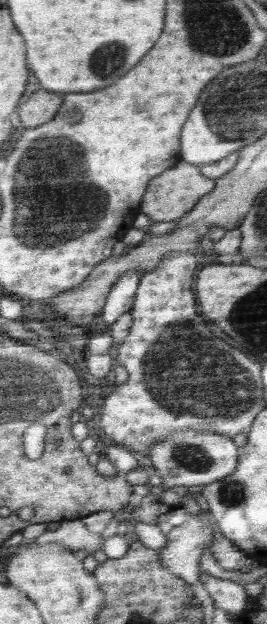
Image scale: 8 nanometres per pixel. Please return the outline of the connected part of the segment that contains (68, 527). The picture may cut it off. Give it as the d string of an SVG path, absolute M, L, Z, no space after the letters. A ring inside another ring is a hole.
M75 519L62 521L56 530L46 530L30 543L35 545L61 543L73 552L83 551L92 554L102 548L101 538L101 533L89 532L80 519Z

